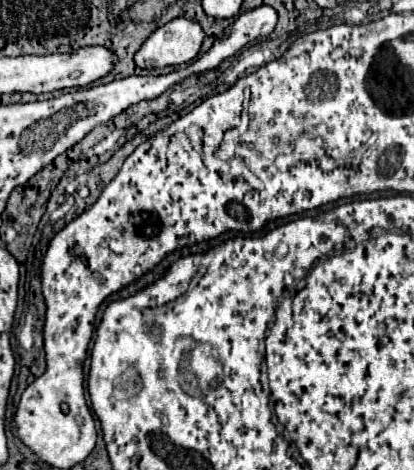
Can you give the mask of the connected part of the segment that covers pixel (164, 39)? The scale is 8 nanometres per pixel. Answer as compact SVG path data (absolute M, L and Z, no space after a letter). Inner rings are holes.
M180 17L158 27L136 51L134 61L140 69L182 65L198 55L202 39L202 27L196 21Z

